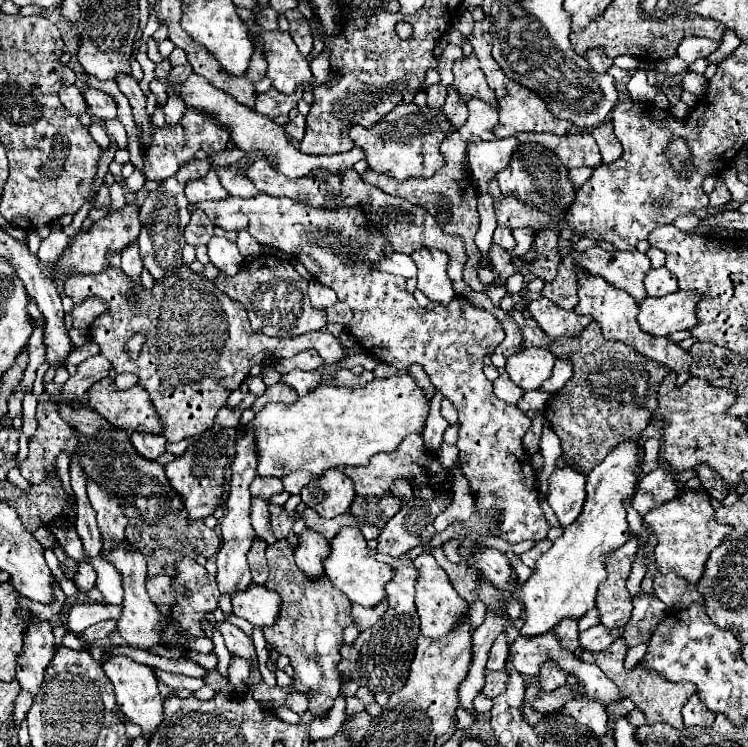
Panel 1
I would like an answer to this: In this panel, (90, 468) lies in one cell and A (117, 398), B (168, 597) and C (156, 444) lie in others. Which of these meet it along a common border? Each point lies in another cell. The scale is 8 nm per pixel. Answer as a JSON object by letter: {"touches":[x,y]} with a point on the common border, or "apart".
{"A":{"touches":[122,427]},"B":{"touches":[161,574]},"C":{"touches":[137,449]}}

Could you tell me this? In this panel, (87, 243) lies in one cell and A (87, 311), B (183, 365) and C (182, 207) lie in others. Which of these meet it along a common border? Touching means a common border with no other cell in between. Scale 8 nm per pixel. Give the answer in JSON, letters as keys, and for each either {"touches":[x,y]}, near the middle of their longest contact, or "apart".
{"A":"apart","B":{"touches":[90,273]},"C":{"touches":[139,223]}}

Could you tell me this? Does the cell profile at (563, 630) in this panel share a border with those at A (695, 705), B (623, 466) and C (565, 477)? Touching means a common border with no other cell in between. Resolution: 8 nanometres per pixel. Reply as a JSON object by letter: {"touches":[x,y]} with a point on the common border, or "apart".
{"A":"apart","B":{"touches":[562,619]},"C":"apart"}

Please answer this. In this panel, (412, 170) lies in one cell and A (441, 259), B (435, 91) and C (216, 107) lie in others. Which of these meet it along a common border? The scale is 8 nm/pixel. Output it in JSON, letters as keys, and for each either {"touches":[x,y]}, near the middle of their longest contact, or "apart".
{"A":"apart","B":{"touches":[433,108]},"C":{"touches":[362,150]}}

